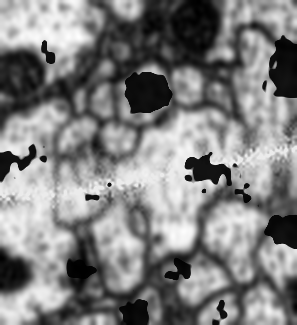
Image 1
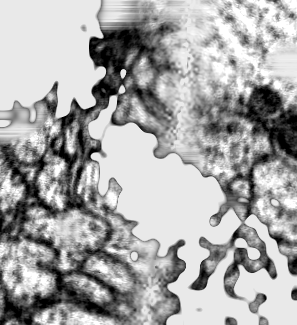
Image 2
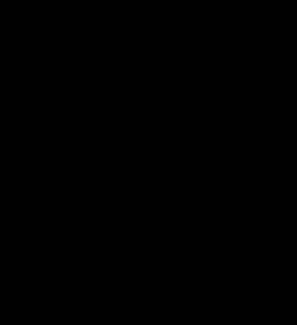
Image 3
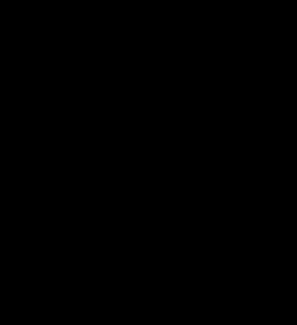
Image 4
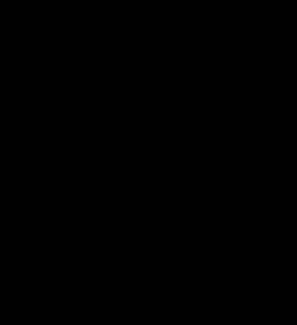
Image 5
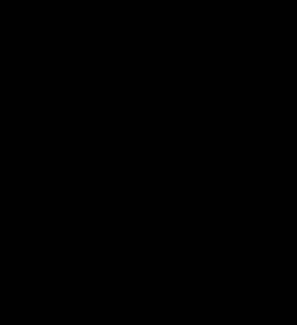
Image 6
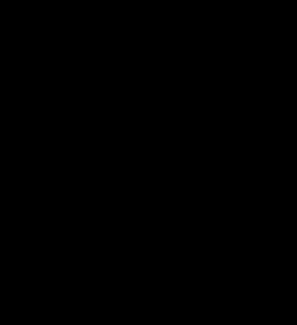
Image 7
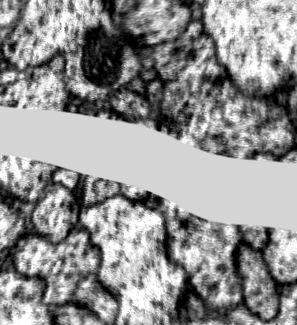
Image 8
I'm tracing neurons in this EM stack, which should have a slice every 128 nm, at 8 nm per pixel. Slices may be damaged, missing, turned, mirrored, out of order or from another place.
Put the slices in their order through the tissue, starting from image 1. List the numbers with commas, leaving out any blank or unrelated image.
1, 2, 8

